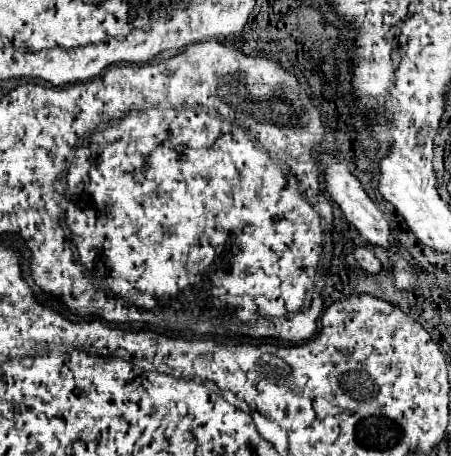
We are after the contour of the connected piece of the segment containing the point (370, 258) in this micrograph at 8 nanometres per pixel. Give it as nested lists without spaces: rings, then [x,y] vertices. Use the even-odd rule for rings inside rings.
[[[356,247],[354,249],[354,257],[358,261],[358,265],[368,271],[368,273],[378,273],[382,269],[380,261],[374,257],[374,253],[368,249],[368,247]]]

